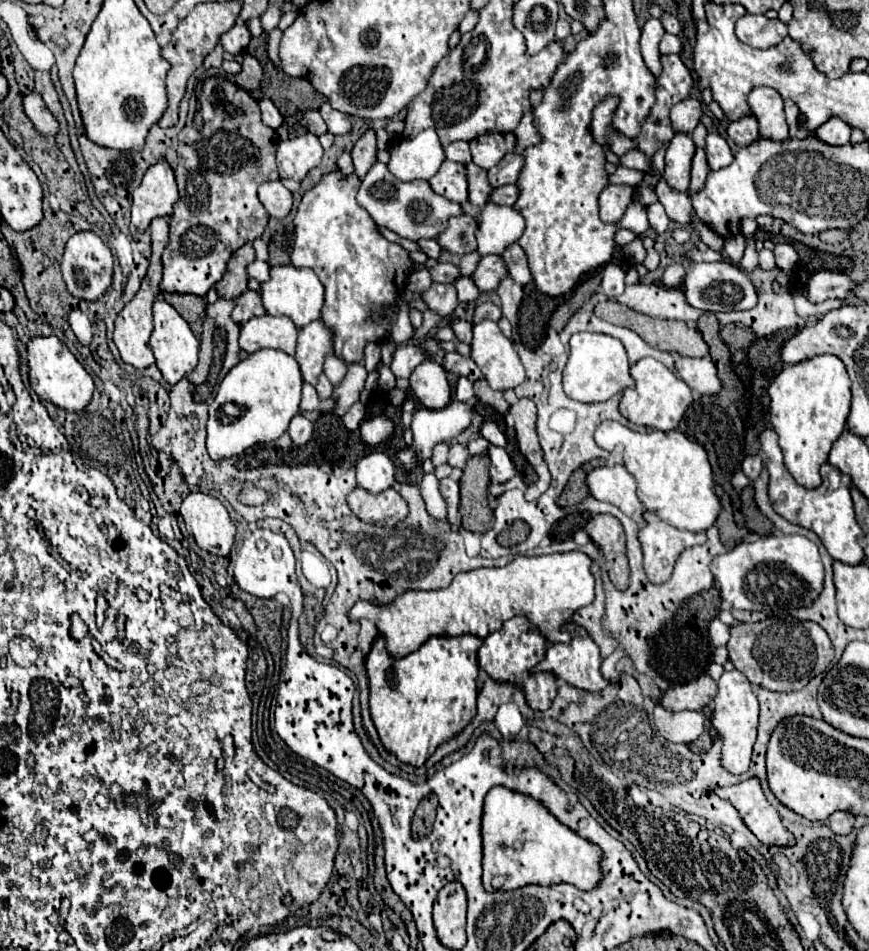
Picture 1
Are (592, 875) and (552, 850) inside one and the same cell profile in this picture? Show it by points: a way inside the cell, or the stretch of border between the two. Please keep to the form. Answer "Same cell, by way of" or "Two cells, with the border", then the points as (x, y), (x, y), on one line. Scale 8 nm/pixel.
Same cell, by way of (570, 866)

